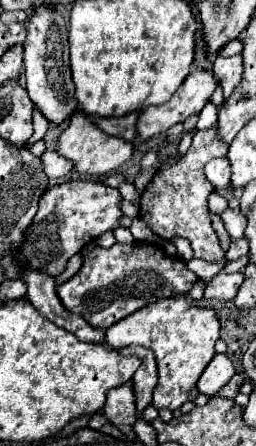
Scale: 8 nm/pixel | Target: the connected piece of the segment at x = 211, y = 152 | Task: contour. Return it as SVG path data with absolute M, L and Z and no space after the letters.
M217 129L197 131L193 135L193 145L183 155L183 159L179 159L175 165L171 165L167 169L159 169L153 175L151 183L145 187L145 193L141 195L139 217L143 215L145 225L155 235L159 235L161 239L167 239L167 241L173 241L175 235L185 237L191 243L195 257L205 259L205 261L219 261L225 257L225 253L219 247L219 239L217 239L211 219L209 219L207 199L215 189L205 179L203 167L213 157L227 155L227 151L229 151L229 145L217 137Z

